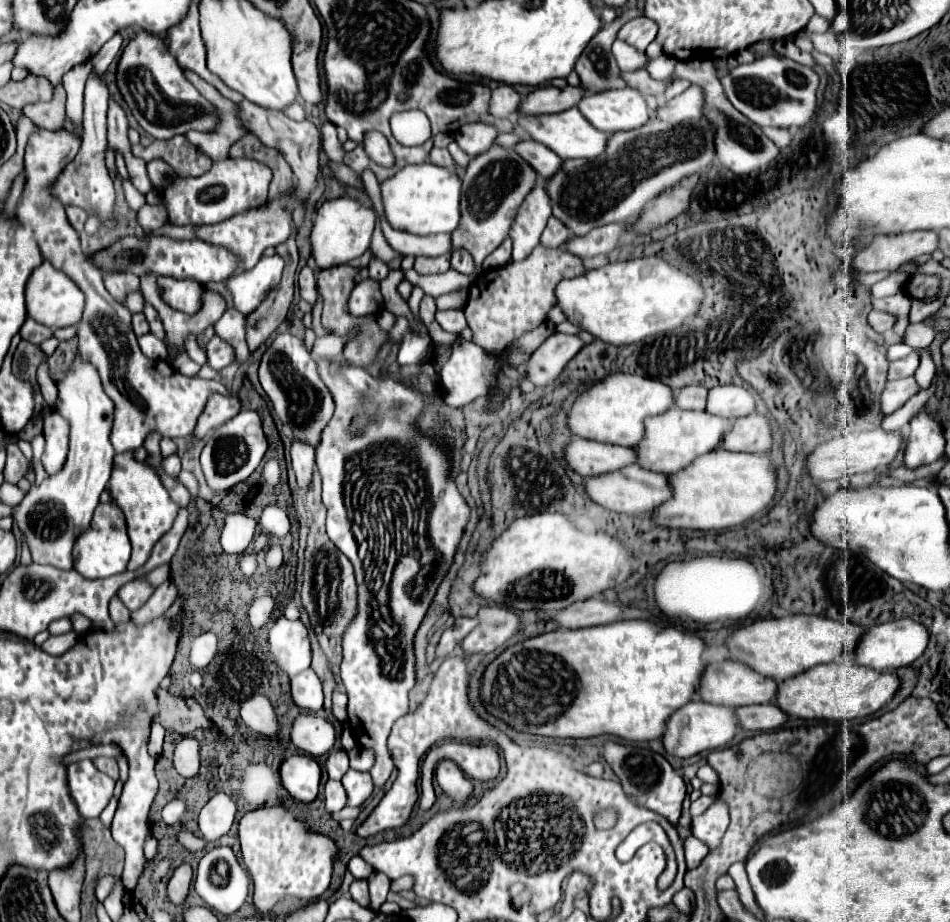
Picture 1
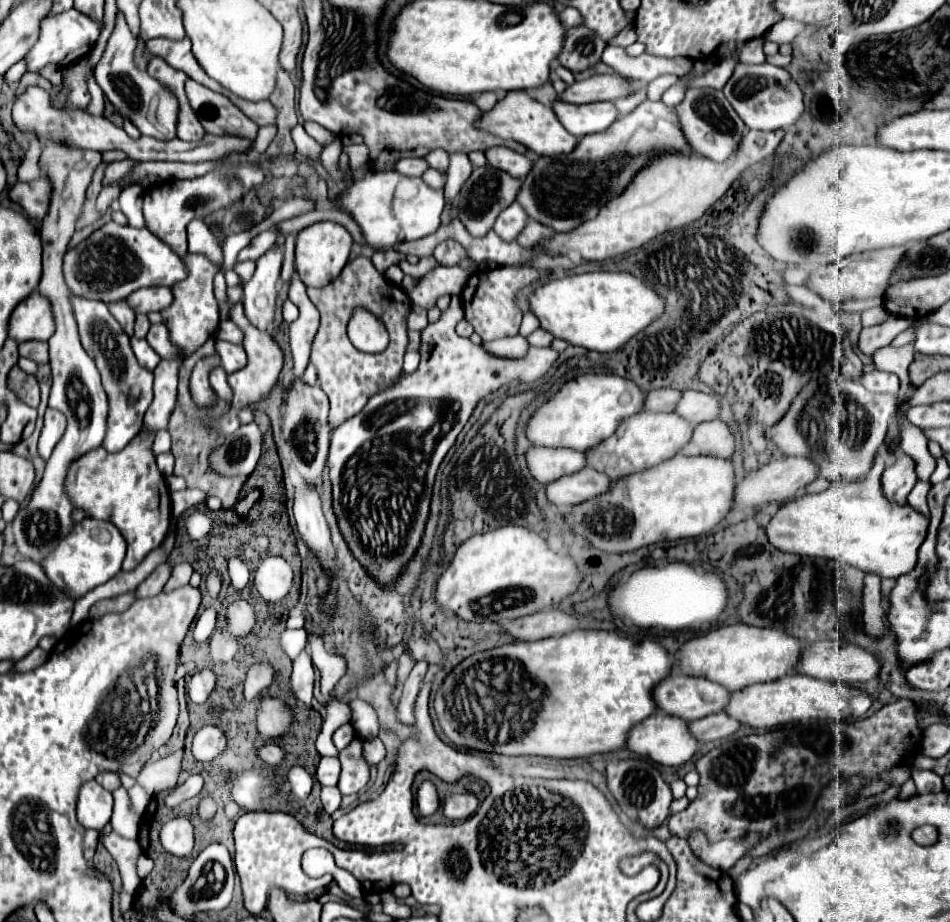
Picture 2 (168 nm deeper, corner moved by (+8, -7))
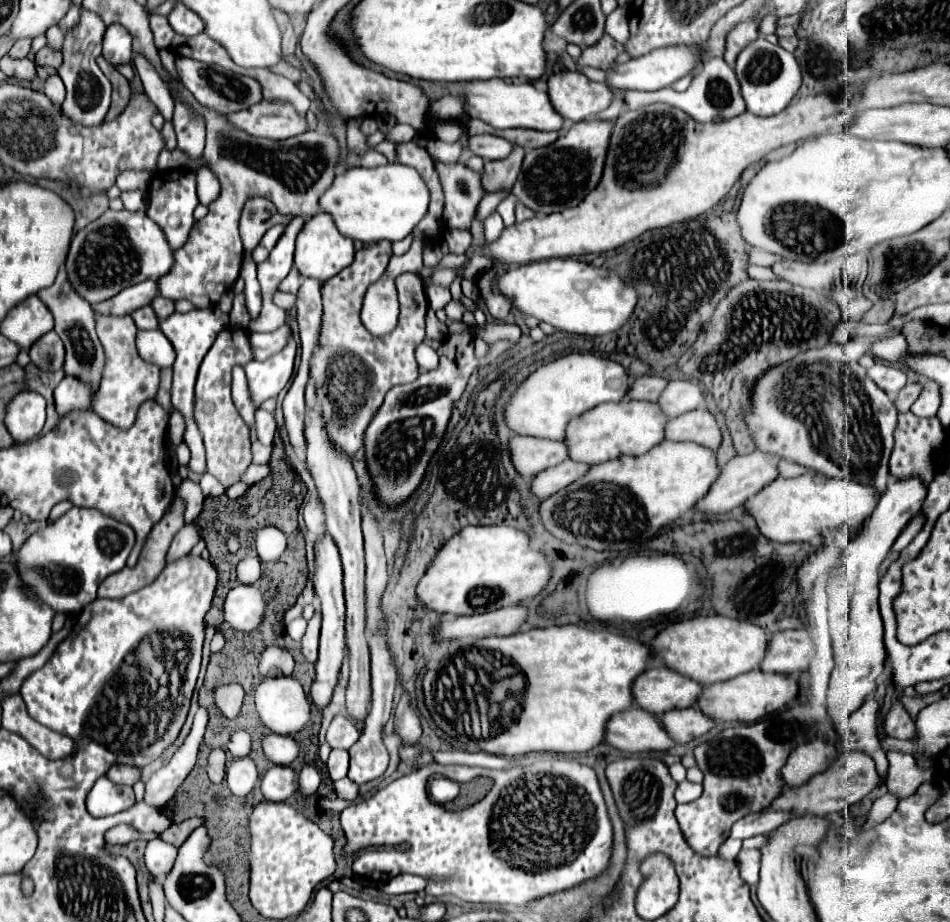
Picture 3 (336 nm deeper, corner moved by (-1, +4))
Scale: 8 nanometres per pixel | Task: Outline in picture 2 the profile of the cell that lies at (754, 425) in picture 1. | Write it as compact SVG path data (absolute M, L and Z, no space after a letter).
M714 419L706 423L698 423L694 427L694 435L690 443L680 451L682 455L712 455L730 459L734 451L734 437L724 421Z

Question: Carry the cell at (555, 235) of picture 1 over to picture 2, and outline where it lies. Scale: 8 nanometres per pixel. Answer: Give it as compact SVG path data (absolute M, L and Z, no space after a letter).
M530 219L530 221L526 223L526 227L522 229L522 233L518 235L516 241L518 241L522 247L530 249L530 247L534 247L540 239L546 239L546 237L550 237L550 235L554 235L554 231L552 231L550 227L546 227L546 225L542 225L542 223Z

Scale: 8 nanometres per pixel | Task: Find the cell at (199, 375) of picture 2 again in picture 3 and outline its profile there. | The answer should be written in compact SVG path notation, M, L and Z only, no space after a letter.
M227 326L219 332L215 344L203 358L195 384L195 420L207 448L207 472L213 474L225 488L239 482L239 476L251 464L249 428L231 400L231 368L235 364L247 364L249 360L251 348L247 344L247 330Z

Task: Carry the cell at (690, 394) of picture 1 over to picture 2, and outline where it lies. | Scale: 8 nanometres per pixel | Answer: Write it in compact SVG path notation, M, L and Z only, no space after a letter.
M656 389L656 391L648 391L646 393L646 403L644 409L646 411L654 411L654 413L662 413L662 411L674 411L676 403L678 403L680 391L676 389Z

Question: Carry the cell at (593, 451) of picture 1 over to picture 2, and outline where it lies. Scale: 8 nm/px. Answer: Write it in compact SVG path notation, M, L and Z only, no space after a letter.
M528 447L526 465L530 475L546 485L554 479L580 471L586 465L586 455L574 449L550 449L550 447Z

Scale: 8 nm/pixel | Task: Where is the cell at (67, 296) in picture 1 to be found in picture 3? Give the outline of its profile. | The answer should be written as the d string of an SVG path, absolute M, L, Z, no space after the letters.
M35 294L9 310L1 324L1 334L27 350L39 336L53 330L53 324L49 308Z

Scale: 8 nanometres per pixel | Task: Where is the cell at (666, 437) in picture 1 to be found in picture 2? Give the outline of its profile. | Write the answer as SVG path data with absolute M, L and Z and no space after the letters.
M640 411L638 415L632 415L630 419L622 419L618 425L618 431L606 441L602 441L598 447L590 449L590 465L596 471L604 471L612 479L626 477L632 473L646 471L670 457L674 457L690 439L694 425L684 421L676 413L652 413L652 411Z

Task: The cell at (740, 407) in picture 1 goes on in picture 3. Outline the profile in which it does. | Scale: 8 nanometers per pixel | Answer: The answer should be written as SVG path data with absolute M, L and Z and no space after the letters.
M671 380L663 392L663 398L659 398L659 406L663 406L663 412L667 412L671 418L691 412L703 404L703 390L693 380Z

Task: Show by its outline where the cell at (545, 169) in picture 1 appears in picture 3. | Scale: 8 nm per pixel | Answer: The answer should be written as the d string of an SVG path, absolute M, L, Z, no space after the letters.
M471 136L469 138L469 144L471 144L471 154L477 154L481 156L483 160L503 160L507 158L511 152L513 152L513 144L505 138L499 138L499 136Z

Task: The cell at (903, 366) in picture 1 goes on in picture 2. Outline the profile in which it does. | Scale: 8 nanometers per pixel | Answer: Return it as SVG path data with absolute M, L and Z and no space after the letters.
M870 371L866 375L862 375L860 383L872 391L872 393L890 393L896 395L900 389L900 381L896 375L886 373L886 371Z

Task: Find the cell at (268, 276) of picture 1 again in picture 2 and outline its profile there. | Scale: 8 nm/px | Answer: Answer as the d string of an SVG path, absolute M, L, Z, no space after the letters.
M278 245L264 253L256 261L256 271L252 279L244 285L244 311L250 323L258 329L268 329L274 321L274 311L276 311L276 299L278 299L278 289L276 283L280 279L280 267L284 259L284 249Z

